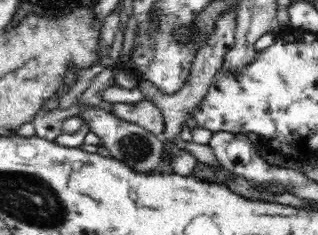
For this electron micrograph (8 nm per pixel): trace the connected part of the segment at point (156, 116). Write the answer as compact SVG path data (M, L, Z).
M142 99L136 103L114 103L113 111L110 113L156 136L161 137L165 130L162 111L148 99Z

